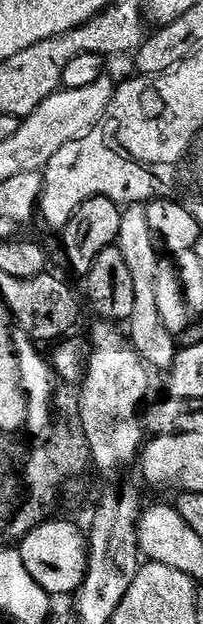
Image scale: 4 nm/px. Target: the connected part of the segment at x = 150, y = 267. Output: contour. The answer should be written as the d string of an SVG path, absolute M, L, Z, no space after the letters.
M146 204L128 205L123 209L117 244L121 255L125 255L125 264L129 266L133 278L133 315L129 322L131 348L138 351L139 356L152 370L170 370L177 352L177 344L175 345L177 337L164 327L161 323L161 315L157 312L157 267L161 260L161 253L155 244L153 234L149 232Z

